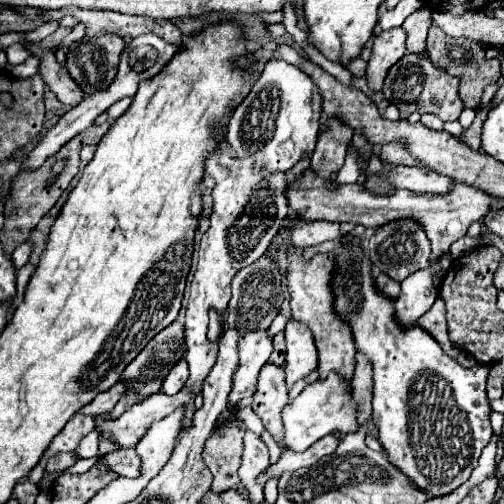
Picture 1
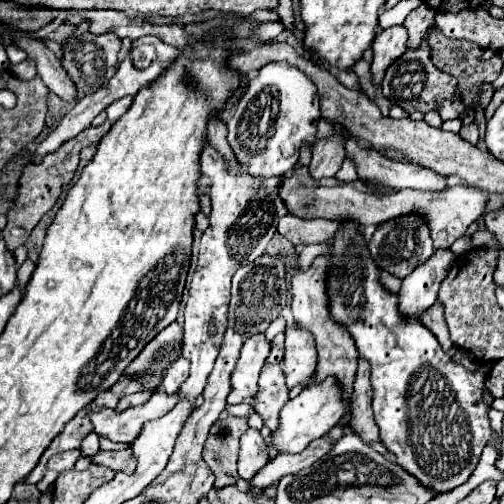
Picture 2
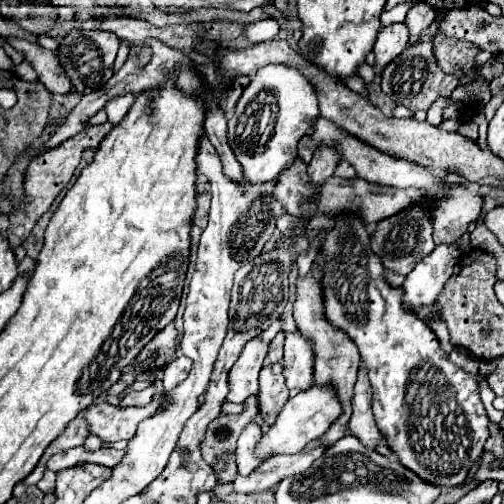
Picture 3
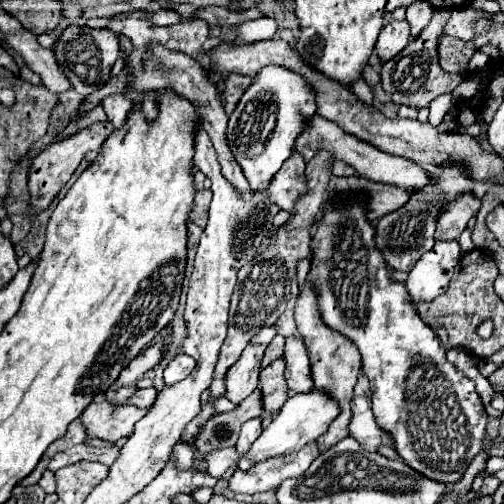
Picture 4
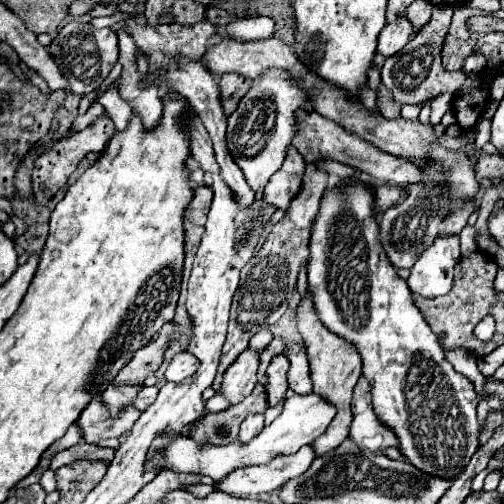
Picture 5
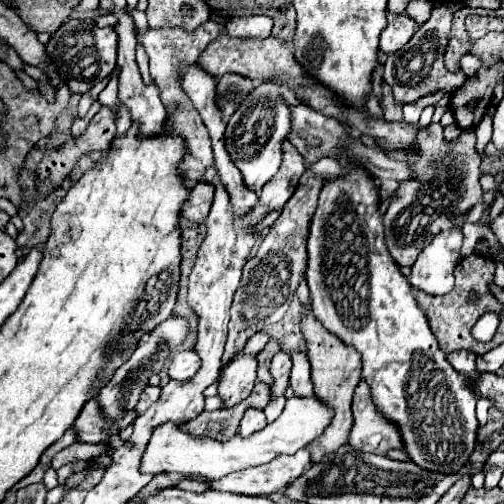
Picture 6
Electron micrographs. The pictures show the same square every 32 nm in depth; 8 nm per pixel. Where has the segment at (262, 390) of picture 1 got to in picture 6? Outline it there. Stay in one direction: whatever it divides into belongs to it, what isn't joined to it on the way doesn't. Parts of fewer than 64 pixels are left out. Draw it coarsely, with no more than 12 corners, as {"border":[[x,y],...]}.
{"border":[[278,352],[270,364],[272,398],[288,388],[290,356]]}

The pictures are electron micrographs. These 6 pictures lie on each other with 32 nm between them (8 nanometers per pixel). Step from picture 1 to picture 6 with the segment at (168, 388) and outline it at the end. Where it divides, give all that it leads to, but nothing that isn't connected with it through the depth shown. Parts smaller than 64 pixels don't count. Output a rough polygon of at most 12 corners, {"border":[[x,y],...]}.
{"border":[[196,352],[174,354],[170,380],[188,380],[200,368]]}

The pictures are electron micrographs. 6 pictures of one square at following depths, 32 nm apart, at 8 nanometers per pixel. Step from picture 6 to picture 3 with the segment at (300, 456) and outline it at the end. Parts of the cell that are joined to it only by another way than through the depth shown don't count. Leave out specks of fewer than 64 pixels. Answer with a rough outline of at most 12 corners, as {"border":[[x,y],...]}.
{"border":[[320,440],[302,452],[270,456],[252,476],[236,476],[236,492],[264,492],[296,476],[326,452]]}

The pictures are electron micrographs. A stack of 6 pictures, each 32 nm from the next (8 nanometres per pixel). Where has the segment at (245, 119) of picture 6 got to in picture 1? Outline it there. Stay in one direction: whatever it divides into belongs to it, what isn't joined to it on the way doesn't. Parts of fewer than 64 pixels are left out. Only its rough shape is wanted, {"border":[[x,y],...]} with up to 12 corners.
{"border":[[270,60],[226,142],[258,168],[312,158],[316,84]]}

